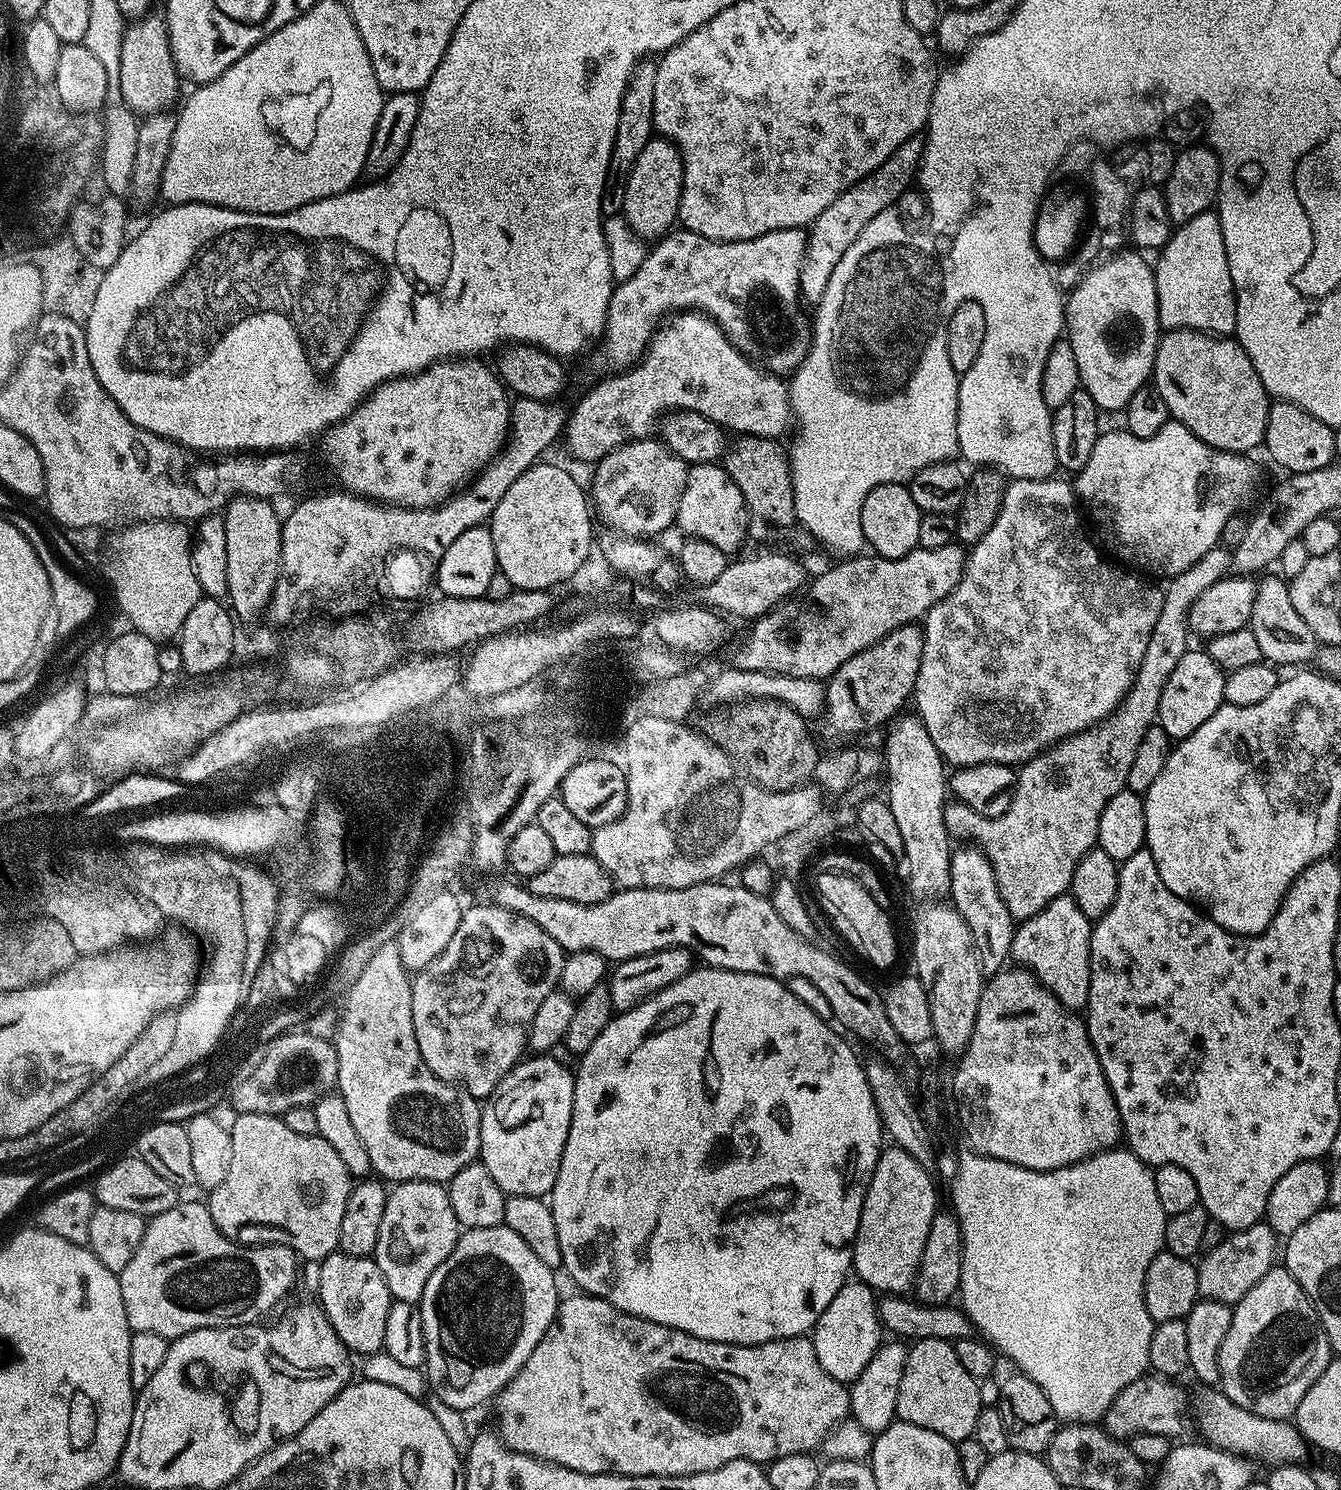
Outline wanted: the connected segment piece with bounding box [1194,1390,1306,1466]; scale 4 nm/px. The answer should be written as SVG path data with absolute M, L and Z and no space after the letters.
M1204 1390L1197 1400L1195 1397L1194 1412L1200 1415L1200 1428L1204 1431L1203 1439L1207 1443L1235 1455L1265 1460L1268 1466L1299 1461L1306 1449L1306 1441L1300 1435L1299 1428L1284 1420L1267 1420L1256 1416L1250 1410L1238 1406L1220 1390Z

